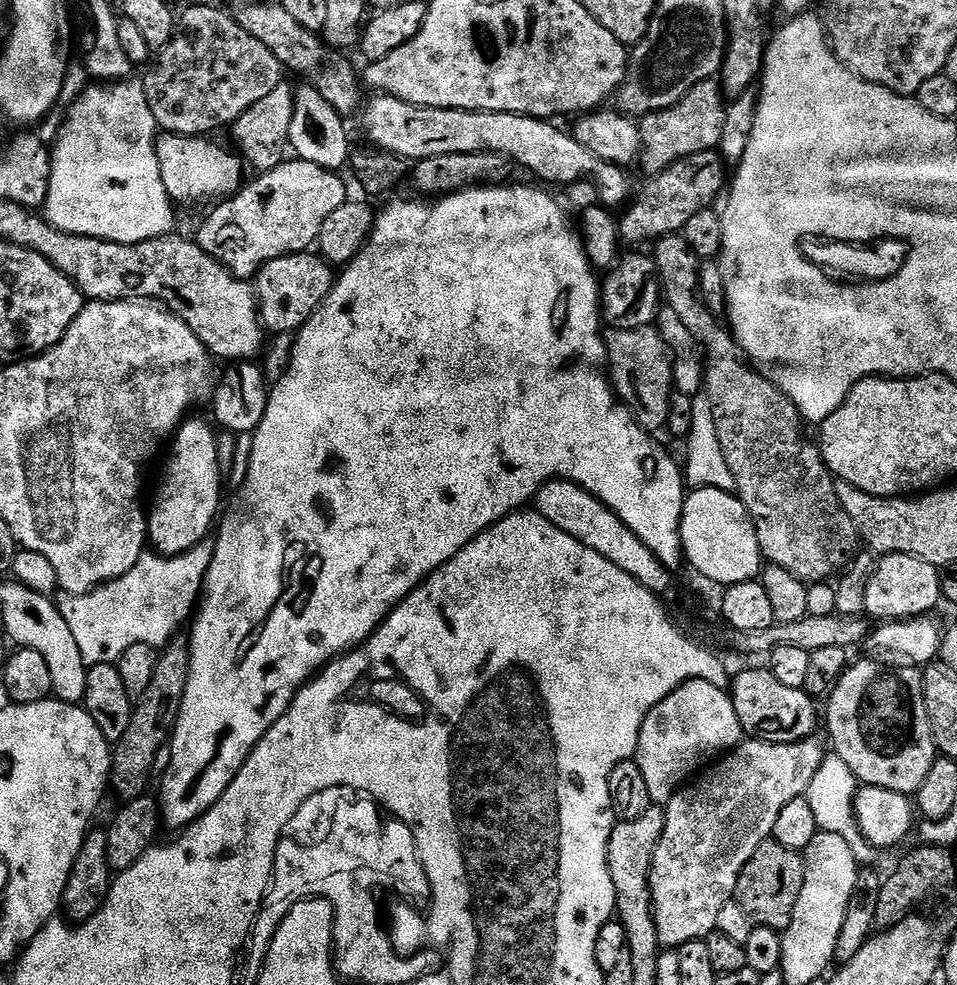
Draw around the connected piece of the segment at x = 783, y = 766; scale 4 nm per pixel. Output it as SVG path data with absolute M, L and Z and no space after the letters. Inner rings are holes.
M748 738L719 757L703 775L672 795L664 808L662 838L658 838L648 878L652 916L656 920L658 938L665 949L679 949L681 944L705 939L716 931L718 914L726 902L734 899L738 878L746 862L754 858L754 850L758 850L758 846L769 843L774 822L778 822L778 814L782 814L783 808L794 802L794 798L807 793L825 755L826 748L816 738L799 740L797 744L771 744Z

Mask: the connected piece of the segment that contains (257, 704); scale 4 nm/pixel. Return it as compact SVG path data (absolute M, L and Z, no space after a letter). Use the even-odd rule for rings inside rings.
M515 184L495 188L481 188L479 186L466 188L462 192L451 192L449 196L441 196L435 202L421 202L419 199L416 199L417 201L389 199L387 201L389 204L381 212L378 212L375 217L372 231L368 234L364 249L349 264L343 265L341 272L344 273L341 276L339 273L335 277L330 294L322 301L319 310L295 333L296 345L292 348L292 361L289 362L284 377L277 384L273 383L271 385L266 414L262 414L262 422L251 437L251 440L253 439L252 453L248 456L248 473L244 476L244 485L241 486L240 493L237 494L236 501L232 504L232 509L228 513L225 511L219 521L218 531L214 536L216 553L210 562L210 570L204 579L202 595L199 597L198 607L195 609L194 619L191 621L191 624L193 624L192 636L190 635L190 651L192 654L190 674L186 682L186 694L182 698L182 706L176 719L176 727L170 737L170 751L167 753L167 756L169 755L168 773L164 776L164 785L161 786L160 792L158 791L160 815L167 827L169 824L170 827L176 828L175 830L183 830L189 824L194 823L199 816L205 816L208 808L214 806L214 802L218 802L222 798L222 794L226 794L230 782L234 782L238 770L246 762L246 758L254 750L254 746L258 746L258 742L267 734L270 726L274 726L274 722L278 722L278 718L282 718L282 714L286 714L286 710L294 702L294 698L300 693L300 689L309 680L313 679L317 672L369 640L375 634L385 616L393 608L398 607L415 590L418 584L424 583L430 573L436 572L446 562L450 562L450 558L454 558L454 554L458 554L458 550L462 550L470 542L474 542L474 538L478 538L478 534L482 534L487 528L495 526L502 517L508 516L512 512L521 511L527 505L524 504L527 500L528 503L535 501L538 490L548 481L569 480L570 483L577 484L579 488L586 489L590 495L603 502L654 553L656 559L665 568L675 570L679 564L682 564L680 518L684 509L685 497L685 493L680 492L682 472L679 467L672 468L671 462L664 460L663 454L656 452L654 445L648 444L649 437L642 434L639 427L634 426L634 420L629 409L623 403L618 402L617 397L614 395L614 389L609 377L602 367L606 360L606 340L605 337L600 337L600 328L602 329L600 284L598 283L597 273L592 265L588 263L588 255L584 252L584 245L573 221L572 224L568 221L569 209L559 200L560 205L550 193L543 192L543 190L548 191L543 187L540 187L541 189L527 188L524 184Z

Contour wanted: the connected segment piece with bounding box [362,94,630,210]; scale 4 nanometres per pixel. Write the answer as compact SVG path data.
M376 94L363 105L364 132L373 140L377 149L390 152L409 162L434 158L434 154L482 154L493 152L499 156L505 156L513 165L525 168L533 172L545 185L562 184L569 186L580 181L591 181L599 196L599 203L609 210L619 209L627 205L628 178L624 174L625 169L619 164L611 164L586 150L579 144L575 137L568 131L563 132L555 128L555 123L538 116L520 116L516 112L467 112L461 108L419 108L413 104L402 102L393 96Z

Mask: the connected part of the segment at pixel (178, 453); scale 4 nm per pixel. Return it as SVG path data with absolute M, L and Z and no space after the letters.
M185 419L171 437L172 449L169 450L168 461L164 464L164 477L156 488L156 497L152 504L150 500L150 507L147 509L148 544L156 547L153 549L161 556L180 556L209 539L221 511L222 465L216 449L217 433L212 432L213 425L207 419L192 419Z

